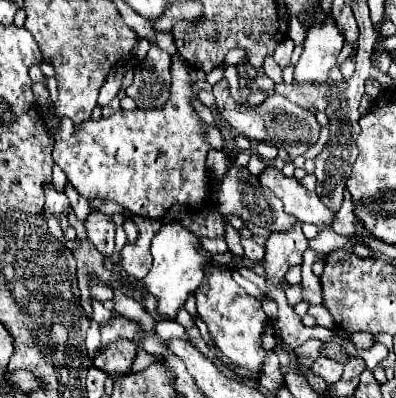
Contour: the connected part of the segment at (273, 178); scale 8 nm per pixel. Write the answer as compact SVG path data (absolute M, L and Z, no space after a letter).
M268 166L258 178L264 188L272 190L274 196L278 196L284 202L284 210L288 214L296 216L302 222L316 224L318 228L330 228L334 214L322 204L316 192L308 192L294 176L288 178L280 170Z

